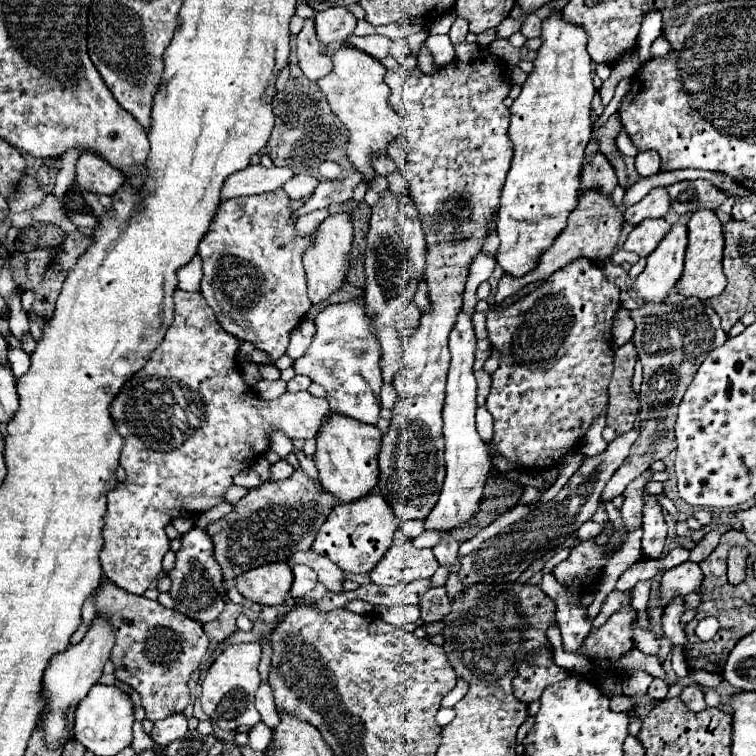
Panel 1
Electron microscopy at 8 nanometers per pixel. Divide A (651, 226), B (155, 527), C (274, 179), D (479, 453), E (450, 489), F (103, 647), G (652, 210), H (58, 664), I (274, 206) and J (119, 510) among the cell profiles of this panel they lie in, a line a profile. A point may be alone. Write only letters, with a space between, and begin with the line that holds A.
A
B J
C
D E
F H
G
I

